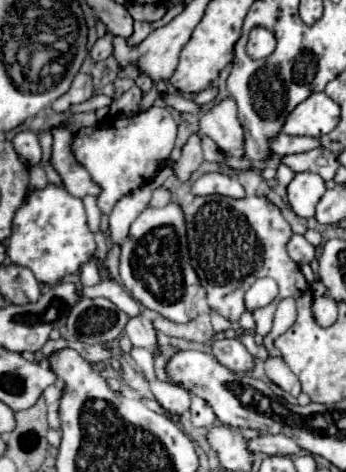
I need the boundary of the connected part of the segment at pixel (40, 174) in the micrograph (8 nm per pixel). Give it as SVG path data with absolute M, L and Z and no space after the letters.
M38 165L30 167L30 183L26 187L26 191L34 191L34 189L44 189L44 169L40 169Z

